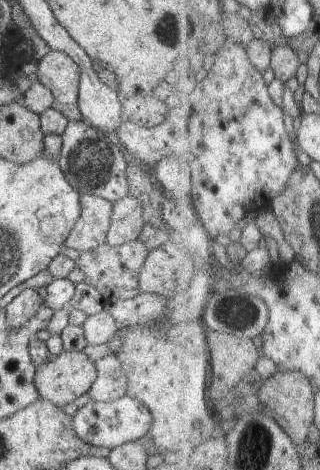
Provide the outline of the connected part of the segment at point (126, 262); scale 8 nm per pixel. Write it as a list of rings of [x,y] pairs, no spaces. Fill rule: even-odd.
[[[139,239],[116,247],[104,243],[94,250],[82,252],[76,262],[77,267],[84,273],[84,282],[98,291],[104,306],[111,306],[118,299],[133,298],[139,294],[140,269],[148,253],[149,249]]]

